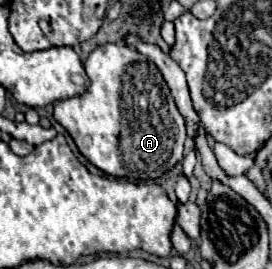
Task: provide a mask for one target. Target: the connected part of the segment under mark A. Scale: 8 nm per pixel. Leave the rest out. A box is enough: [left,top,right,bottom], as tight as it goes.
[53,42,187,180]

